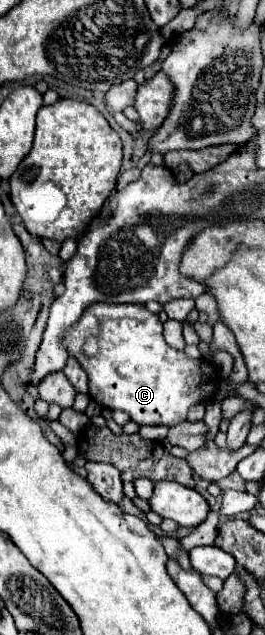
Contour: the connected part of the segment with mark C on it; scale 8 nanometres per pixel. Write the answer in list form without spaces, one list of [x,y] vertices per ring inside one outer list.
[[[93,305],[85,311],[85,317],[69,329],[65,335],[65,347],[69,355],[77,357],[81,367],[89,375],[89,395],[101,407],[121,409],[129,413],[131,421],[139,425],[177,425],[187,421],[187,413],[193,405],[205,403],[215,397],[219,373],[205,359],[191,359],[185,351],[173,349],[165,343],[161,333],[161,321],[145,305]]]

